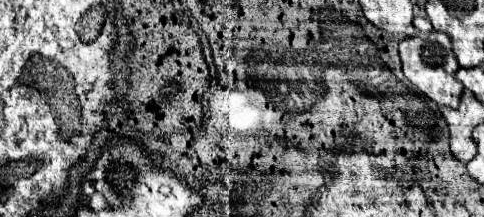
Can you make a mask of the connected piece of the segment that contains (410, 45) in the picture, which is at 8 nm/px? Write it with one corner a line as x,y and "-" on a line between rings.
431,31
431,33
419,33
413,37
407,37
399,43
399,55
403,63
403,73
405,77
417,87
417,91
437,105
447,105
447,107
459,107
459,97
461,97
461,83
455,79
455,73
459,69
457,59
451,49
451,39
445,33

